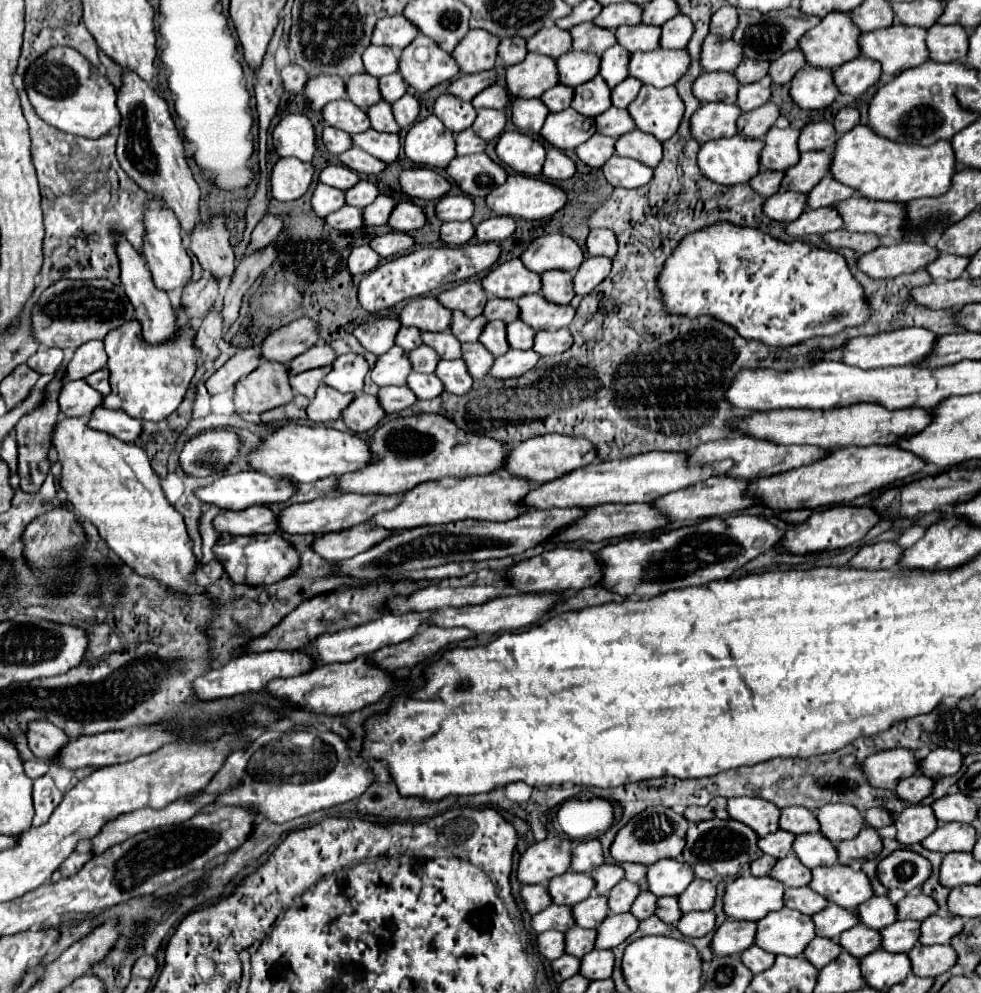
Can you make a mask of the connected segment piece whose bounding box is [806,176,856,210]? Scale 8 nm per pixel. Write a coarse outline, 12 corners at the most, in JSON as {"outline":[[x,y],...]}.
{"outline":[[824,176],[806,198],[816,210],[844,200],[856,192]]}

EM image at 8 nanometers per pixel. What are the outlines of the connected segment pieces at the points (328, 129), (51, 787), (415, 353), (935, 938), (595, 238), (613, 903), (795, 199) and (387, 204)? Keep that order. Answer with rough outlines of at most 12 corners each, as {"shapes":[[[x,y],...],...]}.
{"shapes":[[[324,126],[322,142],[330,154],[352,146],[350,134]],[[46,774],[34,780],[34,822],[42,826],[62,792]],[[424,344],[408,352],[414,372],[434,372],[436,352]],[[928,916],[920,944],[948,944],[960,932],[960,916]],[[590,230],[586,254],[612,258],[616,236],[608,230]],[[620,880],[608,894],[614,914],[628,912],[640,894],[636,884]],[[776,192],[762,212],[782,224],[804,212],[804,194]],[[380,194],[362,212],[364,226],[386,224],[396,202]]]}

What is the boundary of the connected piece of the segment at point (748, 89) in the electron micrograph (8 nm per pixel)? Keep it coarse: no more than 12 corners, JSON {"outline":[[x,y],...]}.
{"outline":[[762,84],[740,86],[736,106],[742,112],[760,108],[770,98]]}

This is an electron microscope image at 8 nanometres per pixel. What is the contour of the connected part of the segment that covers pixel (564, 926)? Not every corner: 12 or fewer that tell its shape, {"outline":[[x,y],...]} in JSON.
{"outline":[[548,906],[532,916],[530,926],[566,932],[574,926],[568,906]]}

